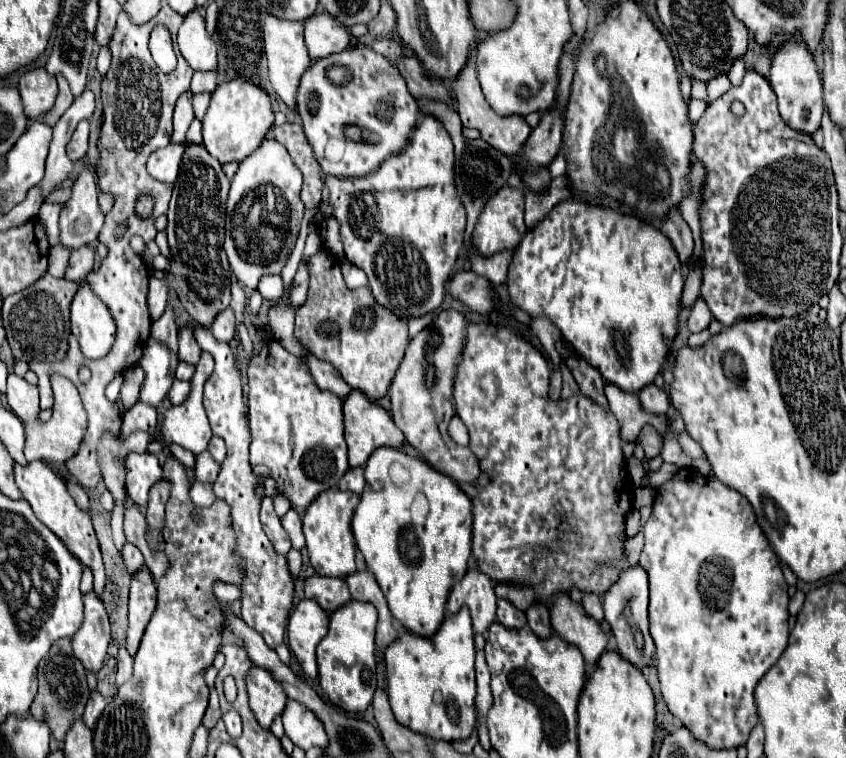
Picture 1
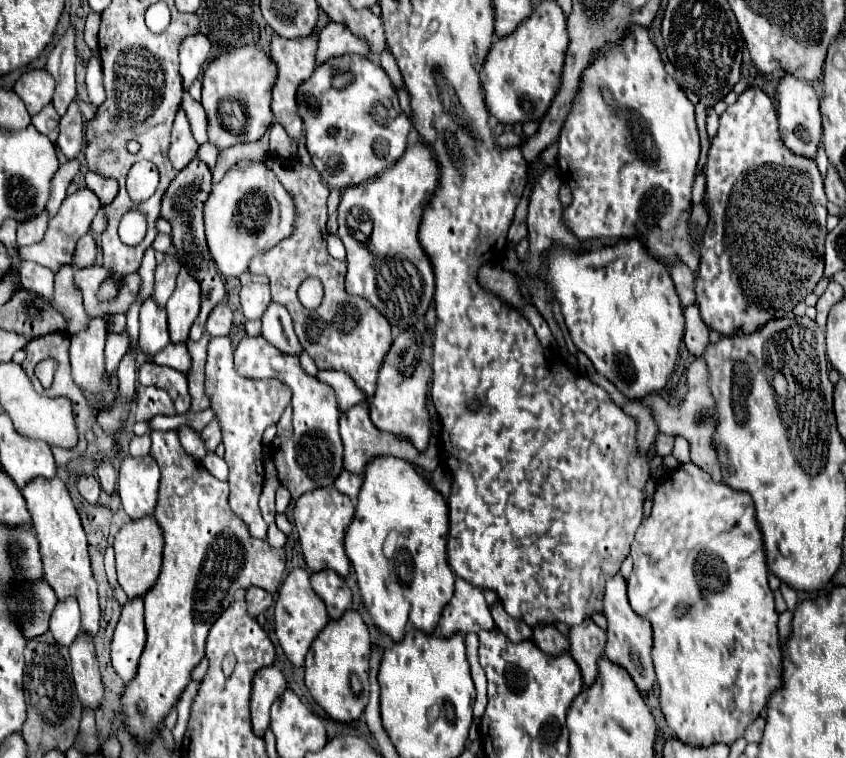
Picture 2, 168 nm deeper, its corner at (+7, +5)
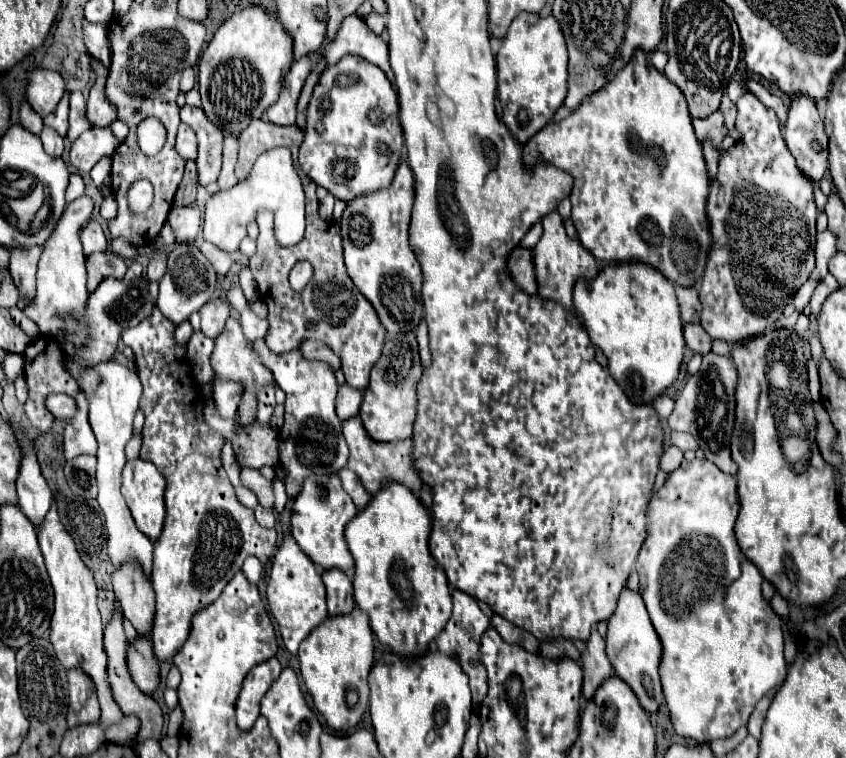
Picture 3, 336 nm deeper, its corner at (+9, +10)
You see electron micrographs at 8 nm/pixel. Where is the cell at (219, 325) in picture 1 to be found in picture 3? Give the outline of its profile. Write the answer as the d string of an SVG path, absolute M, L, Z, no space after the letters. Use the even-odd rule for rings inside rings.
M211 299L207 305L203 305L203 309L199 309L199 315L201 315L201 331L207 337L215 339L223 331L225 321L231 315L231 307L225 299Z

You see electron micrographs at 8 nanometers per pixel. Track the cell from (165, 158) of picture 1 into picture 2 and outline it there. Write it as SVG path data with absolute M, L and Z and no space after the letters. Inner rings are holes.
M183 110L177 112L173 132L171 132L171 150L169 150L169 160L175 170L183 170L197 154L197 142L191 134L187 116Z

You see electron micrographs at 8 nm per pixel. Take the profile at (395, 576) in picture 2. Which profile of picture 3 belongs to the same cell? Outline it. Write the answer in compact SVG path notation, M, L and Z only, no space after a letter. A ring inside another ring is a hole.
M387 481L345 529L355 559L355 601L369 615L377 639L403 657L425 653L451 617L449 581L429 551L431 527L431 513L419 497L405 485Z

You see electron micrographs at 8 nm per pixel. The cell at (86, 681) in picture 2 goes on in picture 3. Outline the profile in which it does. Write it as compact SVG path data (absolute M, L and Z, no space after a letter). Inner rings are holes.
M73 667L67 671L69 681L69 711L67 711L67 723L83 725L83 723L97 723L99 721L99 699L95 685L91 683L91 677L83 673L83 669Z

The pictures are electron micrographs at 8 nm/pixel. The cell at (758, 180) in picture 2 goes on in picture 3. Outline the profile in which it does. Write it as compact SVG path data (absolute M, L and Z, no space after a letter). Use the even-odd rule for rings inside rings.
M743 93L737 101L735 129L739 131L739 139L731 149L721 153L719 171L707 199L711 247L699 287L703 305L701 327L713 339L727 343L765 333L791 303L795 291L809 279L815 267L815 225L819 215L813 197L817 185L811 177L801 173L791 157L781 137L775 111L763 105L755 93Z

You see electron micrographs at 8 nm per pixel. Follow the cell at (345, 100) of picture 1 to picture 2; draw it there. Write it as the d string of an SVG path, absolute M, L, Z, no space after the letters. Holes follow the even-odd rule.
M341 56L315 68L313 76L301 84L297 92L297 106L303 118L307 150L311 154L313 166L329 188L345 190L349 186L359 186L361 182L377 178L383 170L393 166L407 146L407 134L411 130L411 120L399 108L397 92L383 72L381 66L373 64L363 56Z

